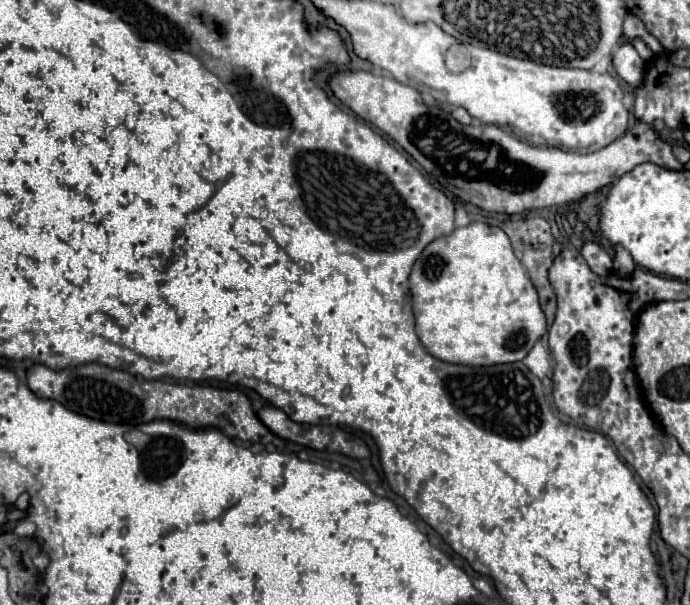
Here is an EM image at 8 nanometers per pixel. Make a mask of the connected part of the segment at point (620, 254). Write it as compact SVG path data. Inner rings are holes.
M616 247L614 271L616 271L620 277L630 279L630 277L632 277L632 273L634 273L634 269L636 269L636 265L634 265L634 261L632 261L630 253L628 253L626 249L622 249L622 247Z

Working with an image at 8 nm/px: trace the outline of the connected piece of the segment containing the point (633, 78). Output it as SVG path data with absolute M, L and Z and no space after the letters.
M622 43L616 47L616 51L612 53L612 67L630 87L638 87L642 83L644 61L630 43Z

